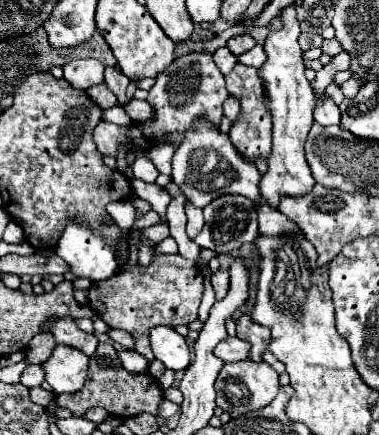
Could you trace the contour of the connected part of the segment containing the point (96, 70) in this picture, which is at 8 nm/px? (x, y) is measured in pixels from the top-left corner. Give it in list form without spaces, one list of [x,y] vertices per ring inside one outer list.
[[[71,60],[63,66],[63,78],[79,88],[79,90],[87,90],[95,84],[103,82],[103,64],[99,64],[97,60]]]

